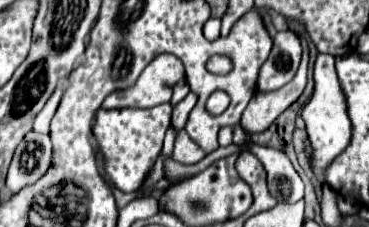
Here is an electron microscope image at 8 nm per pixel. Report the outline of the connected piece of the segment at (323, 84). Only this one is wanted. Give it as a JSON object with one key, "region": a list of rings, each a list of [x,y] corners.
{"region":[[[320,53],[314,61],[314,93],[302,109],[302,119],[306,123],[308,141],[312,147],[310,169],[314,171],[316,179],[324,185],[324,173],[330,167],[330,161],[334,161],[334,157],[338,157],[338,153],[342,153],[350,143],[350,117],[346,115],[346,95],[342,93],[340,81],[336,77],[332,55]]]}

